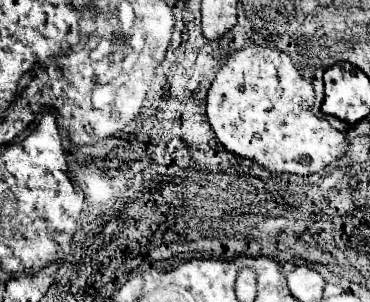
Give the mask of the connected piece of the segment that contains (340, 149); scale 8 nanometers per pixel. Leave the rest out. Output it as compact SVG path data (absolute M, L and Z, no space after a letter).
M248 46L234 52L224 66L216 72L212 88L208 90L208 120L216 132L216 138L234 154L248 158L272 174L298 174L308 176L320 172L328 162L346 154L346 136L332 128L326 120L312 112L314 88L306 82L296 66L286 56L272 48Z

